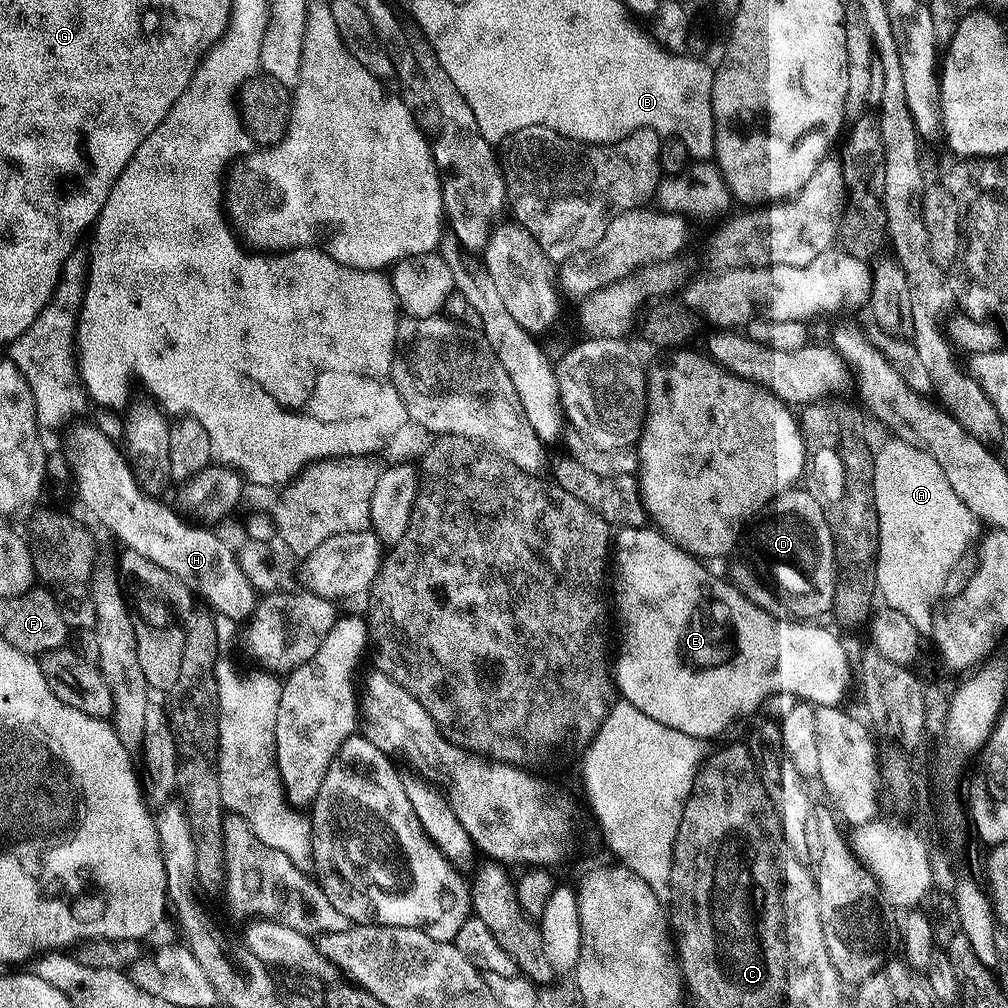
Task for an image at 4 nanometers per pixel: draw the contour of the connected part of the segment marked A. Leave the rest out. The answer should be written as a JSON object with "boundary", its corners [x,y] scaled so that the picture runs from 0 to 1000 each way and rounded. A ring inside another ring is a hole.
{"boundary":[[[888,435],[882,440],[870,443],[865,458],[865,489],[871,510],[871,542],[869,543],[869,582],[871,591],[880,602],[886,603],[914,625],[924,624],[927,618],[925,602],[934,593],[943,563],[966,540],[964,527],[970,520],[969,513],[954,498],[939,477],[935,462],[914,445]]]}

